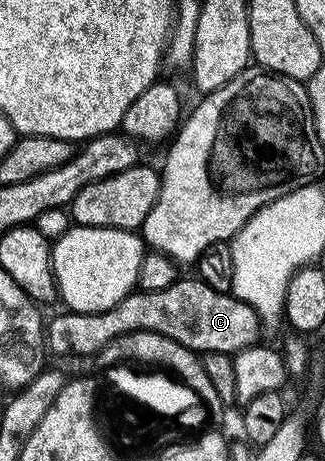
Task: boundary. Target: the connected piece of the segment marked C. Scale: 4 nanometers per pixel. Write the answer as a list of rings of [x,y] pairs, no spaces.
[[[178,279],[164,291],[134,291],[128,293],[115,307],[98,313],[61,311],[58,317],[48,318],[44,326],[45,347],[50,354],[65,353],[70,349],[81,357],[92,358],[111,339],[135,331],[155,331],[194,349],[198,355],[207,353],[238,353],[258,344],[262,318],[247,303],[233,296],[232,292],[220,293],[207,287],[200,279]]]

